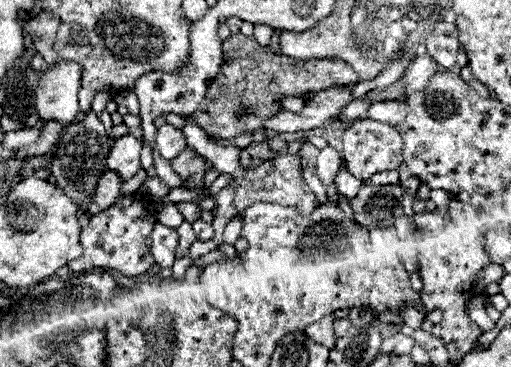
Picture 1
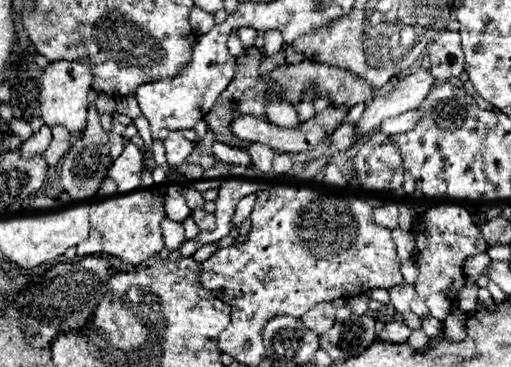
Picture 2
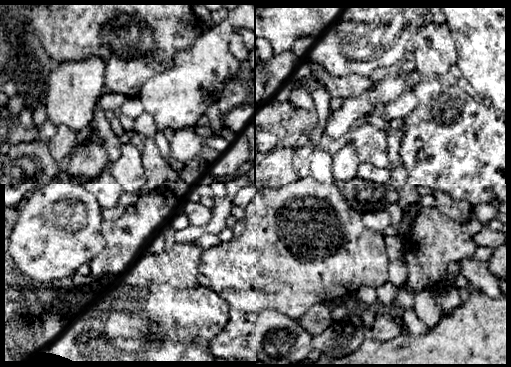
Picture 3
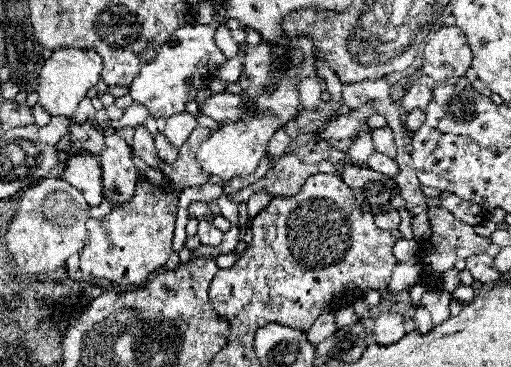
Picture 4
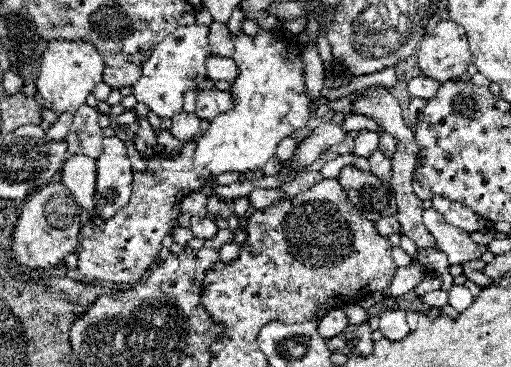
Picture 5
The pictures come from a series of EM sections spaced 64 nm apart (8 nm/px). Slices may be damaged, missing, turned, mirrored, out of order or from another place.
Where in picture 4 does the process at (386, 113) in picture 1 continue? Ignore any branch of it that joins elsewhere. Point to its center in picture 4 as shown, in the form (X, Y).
(420, 96)

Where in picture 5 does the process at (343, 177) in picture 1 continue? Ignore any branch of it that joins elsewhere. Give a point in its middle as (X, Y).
(367, 141)

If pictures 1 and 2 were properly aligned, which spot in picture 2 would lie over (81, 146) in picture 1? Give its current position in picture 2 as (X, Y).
(88, 158)

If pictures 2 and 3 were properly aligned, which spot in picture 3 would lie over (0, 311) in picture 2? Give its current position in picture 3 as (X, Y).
(13, 329)

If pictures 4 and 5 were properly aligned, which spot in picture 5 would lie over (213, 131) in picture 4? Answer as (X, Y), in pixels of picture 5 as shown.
(215, 130)

